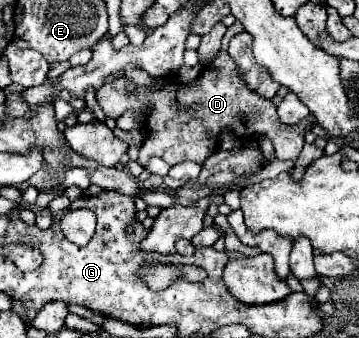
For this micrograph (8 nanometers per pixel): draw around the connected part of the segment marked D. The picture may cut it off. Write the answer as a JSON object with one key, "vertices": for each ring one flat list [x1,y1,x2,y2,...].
{"vertices":[[234,22,228,28,228,32,222,38,222,48,218,56,204,68,204,78,200,76,192,84,180,84,176,78,154,78,152,86,136,86,136,90,128,94,126,86,130,86,132,80,122,76,112,84,104,84,100,92,96,92,100,108,110,118,122,116,126,110,148,108,144,122,148,136,144,138,138,156,138,162,142,166,146,166,152,156,164,158,170,166,182,160,204,164,204,160,216,152,222,130,230,130,234,136,264,134,270,138,276,158,280,160,298,158,304,146,304,130,308,128,308,124,306,122,300,122,296,126,280,124,274,104,246,88,246,84,240,80,240,74,236,72,232,58,226,52,230,38,240,34,242,30,244,26,240,22]]}

